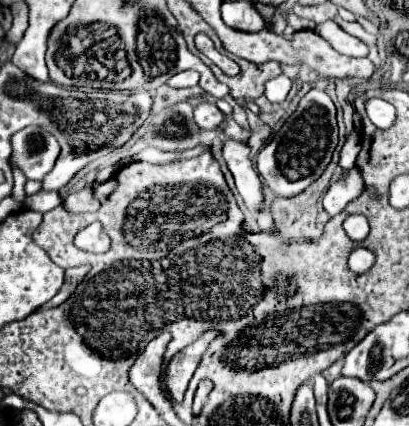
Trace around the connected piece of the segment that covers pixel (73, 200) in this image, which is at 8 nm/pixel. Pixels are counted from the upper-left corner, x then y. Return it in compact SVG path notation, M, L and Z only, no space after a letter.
M85 188L81 192L75 192L75 194L69 194L63 201L63 206L67 210L75 213L81 212L97 212L99 210L99 200L91 198L91 190Z

